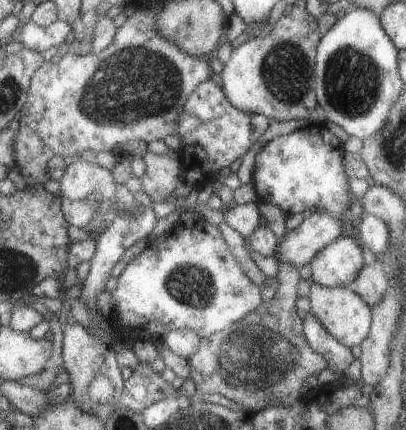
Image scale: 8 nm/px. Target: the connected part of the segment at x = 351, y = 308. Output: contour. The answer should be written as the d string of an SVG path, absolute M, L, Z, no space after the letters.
M311 284L311 292L309 292L309 304L311 304L311 312L319 318L319 322L323 324L323 328L343 346L353 348L359 346L365 336L369 336L369 328L371 328L371 306L365 304L365 300L361 300L359 294L351 292L347 286L345 288L323 288L317 284Z

